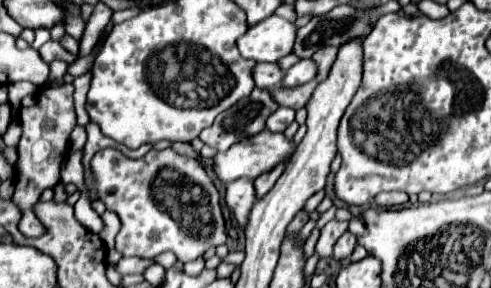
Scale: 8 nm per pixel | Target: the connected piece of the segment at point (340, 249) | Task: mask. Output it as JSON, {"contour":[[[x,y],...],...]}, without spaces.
{"contour":[[[344,232],[344,234],[340,236],[340,240],[336,242],[336,246],[334,246],[334,258],[336,258],[336,260],[348,258],[348,256],[352,254],[354,246],[356,246],[356,236],[354,236],[352,232]]]}

